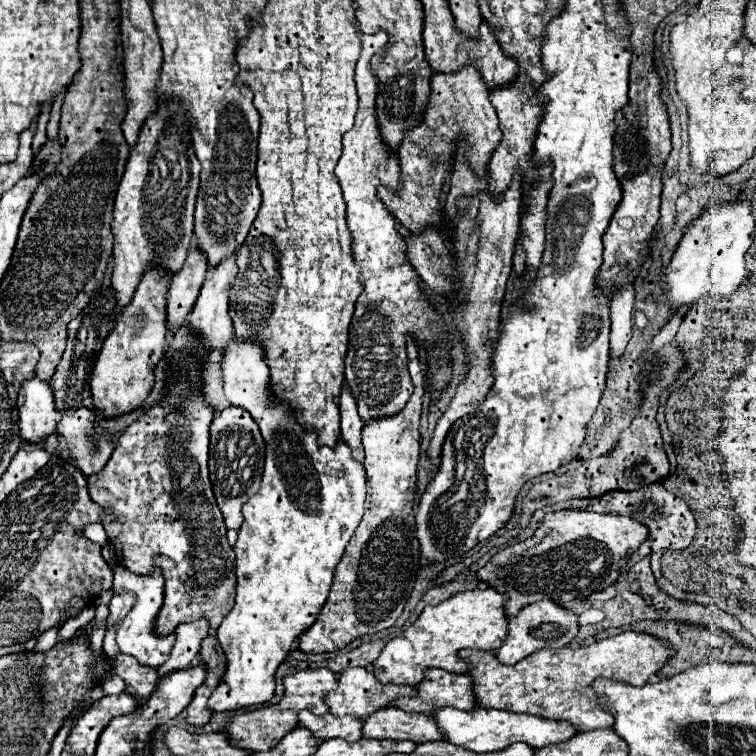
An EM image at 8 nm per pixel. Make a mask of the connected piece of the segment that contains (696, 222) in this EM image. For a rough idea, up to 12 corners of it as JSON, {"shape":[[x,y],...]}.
{"shape":[[710,200],[678,242],[660,302],[730,296],[754,242],[750,200]]}

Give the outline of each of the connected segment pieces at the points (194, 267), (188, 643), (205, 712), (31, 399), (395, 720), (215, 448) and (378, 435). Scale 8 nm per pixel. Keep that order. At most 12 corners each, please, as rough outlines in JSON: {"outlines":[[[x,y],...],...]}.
{"outlines":[[[192,246],[168,290],[170,332],[188,324],[208,264]],[[204,618],[180,624],[172,656],[162,664],[158,680],[192,666],[208,636]],[[208,674],[186,706],[186,718],[192,726],[210,722],[208,702],[222,674]],[[36,376],[20,388],[18,428],[28,444],[56,432],[50,382]],[[382,708],[364,720],[364,738],[444,740],[436,720]],[[244,408],[210,424],[210,482],[228,528],[258,490],[264,438]],[[426,380],[362,430],[364,518],[306,654],[392,628],[414,588]]]}

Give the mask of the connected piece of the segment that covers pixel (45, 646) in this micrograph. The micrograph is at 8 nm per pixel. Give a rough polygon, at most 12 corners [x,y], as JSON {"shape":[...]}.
{"shape":[[58,628],[38,636],[34,650],[46,652],[58,642]]}

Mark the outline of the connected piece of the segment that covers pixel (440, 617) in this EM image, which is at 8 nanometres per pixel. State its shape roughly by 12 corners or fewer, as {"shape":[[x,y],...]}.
{"shape":[[470,590],[428,606],[372,666],[382,684],[428,668],[466,674],[462,648],[494,652],[506,598]]}

